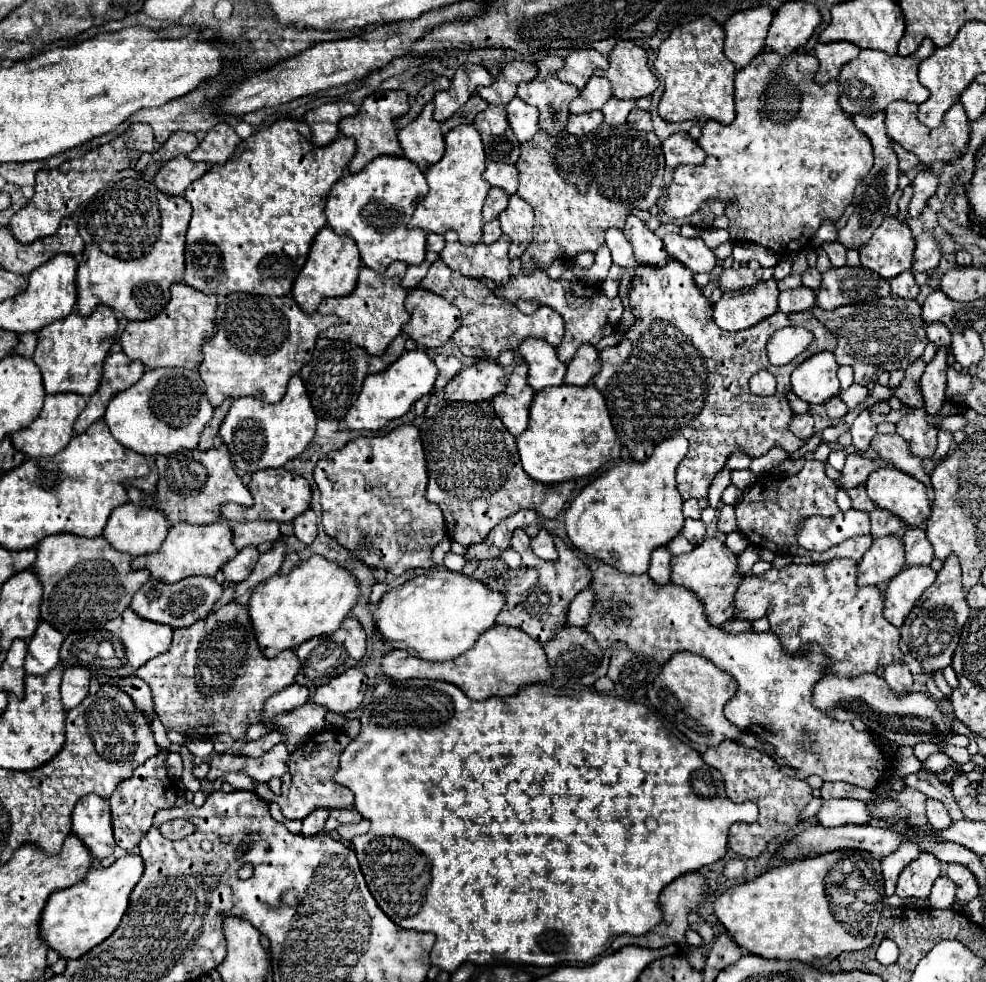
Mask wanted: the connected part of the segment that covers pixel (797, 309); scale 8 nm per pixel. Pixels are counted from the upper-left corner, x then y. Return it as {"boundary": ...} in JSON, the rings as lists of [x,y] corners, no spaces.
{"boundary":[[[797,287],[783,291],[779,295],[779,311],[781,313],[801,313],[815,307],[815,291],[807,287]]]}

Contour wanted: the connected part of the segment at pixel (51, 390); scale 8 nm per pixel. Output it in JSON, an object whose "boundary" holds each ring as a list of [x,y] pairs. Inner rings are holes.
{"boundary":[[[105,305],[97,307],[89,317],[71,313],[69,317],[61,321],[53,321],[53,325],[41,329],[37,333],[39,343],[37,343],[33,361],[41,369],[47,395],[57,395],[57,393],[93,395],[97,391],[97,385],[101,385],[103,361],[115,341],[115,333],[117,333],[115,313]],[[43,339],[53,341],[53,347],[49,349],[47,355],[43,353]]]}

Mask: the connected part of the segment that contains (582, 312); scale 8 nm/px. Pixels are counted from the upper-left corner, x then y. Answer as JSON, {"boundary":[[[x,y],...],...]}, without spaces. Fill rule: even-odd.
{"boundary":[[[535,271],[533,275],[519,273],[517,277],[511,277],[511,281],[503,287],[493,285],[493,281],[485,281],[485,285],[497,293],[497,297],[503,297],[511,303],[517,299],[535,299],[543,305],[551,305],[563,319],[565,319],[565,337],[563,343],[557,347],[557,357],[561,363],[569,363],[573,353],[581,343],[595,345],[601,337],[607,337],[615,331],[615,327],[621,321],[623,305],[619,299],[607,299],[599,287],[589,287],[583,281],[563,281],[563,279],[549,279],[545,271]]]}

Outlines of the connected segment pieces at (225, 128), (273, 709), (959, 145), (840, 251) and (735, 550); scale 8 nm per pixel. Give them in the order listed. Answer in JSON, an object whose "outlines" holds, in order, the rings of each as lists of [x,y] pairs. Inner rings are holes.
{"outlines":[[[[217,123],[205,139],[199,143],[195,151],[191,151],[187,157],[191,161],[205,161],[205,163],[225,163],[233,155],[235,147],[239,145],[239,137],[227,123]]],[[[293,683],[293,685],[289,685],[287,689],[283,689],[283,691],[279,691],[279,693],[275,693],[273,697],[267,699],[267,703],[265,703],[265,713],[263,713],[261,721],[267,723],[267,721],[275,719],[279,713],[297,709],[297,707],[301,707],[303,703],[307,703],[307,699],[309,699],[308,688],[299,685],[299,683]]],[[[895,101],[885,109],[885,125],[887,125],[889,137],[893,141],[897,141],[901,147],[905,147],[909,153],[917,155],[917,159],[925,165],[931,165],[935,161],[947,163],[947,161],[957,159],[967,149],[967,141],[969,141],[969,119],[967,119],[961,103],[955,103],[945,113],[943,123],[939,127],[929,129],[917,121],[917,105],[905,103],[905,101]]],[[[825,243],[823,245],[829,261],[831,261],[831,267],[841,267],[845,265],[845,253],[847,249],[841,245],[841,243]]],[[[733,531],[733,533],[725,535],[725,545],[727,545],[727,549],[729,549],[733,555],[741,555],[741,553],[747,549],[749,541],[745,541],[745,537],[743,537],[739,531]]]]}

